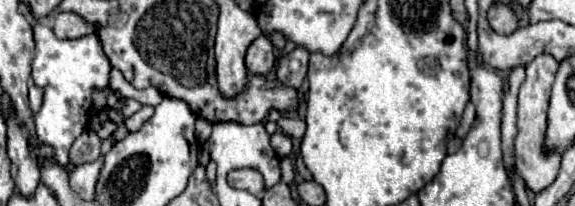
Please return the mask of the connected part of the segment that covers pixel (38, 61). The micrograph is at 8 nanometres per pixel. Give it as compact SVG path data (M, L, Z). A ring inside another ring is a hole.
M35 24L35 58L33 80L45 88L41 110L35 114L35 130L43 144L53 144L59 164L69 164L69 148L79 134L89 126L89 112L93 106L91 94L109 86L111 64L103 52L97 34L89 34L75 40L59 40L45 24Z

